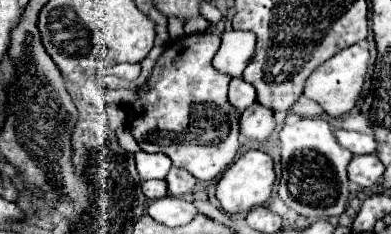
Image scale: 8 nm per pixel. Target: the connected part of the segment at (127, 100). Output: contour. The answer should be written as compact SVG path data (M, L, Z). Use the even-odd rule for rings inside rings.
M206 31L186 39L188 45L182 39L162 53L162 59L158 59L158 67L154 67L144 91L136 93L138 89L116 89L104 91L104 97L108 105L116 103L134 107L126 109L128 125L142 151L160 151L172 159L174 167L186 169L198 181L212 181L228 169L238 153L238 113L234 113L234 107L230 107L226 99L230 77L212 67L212 57L220 47L218 35Z

